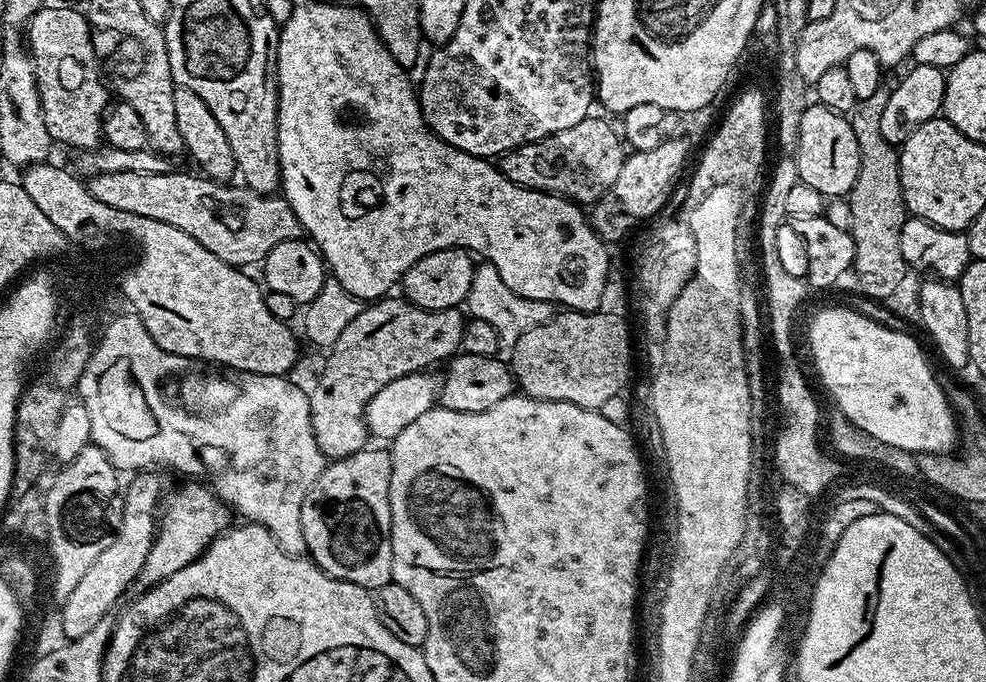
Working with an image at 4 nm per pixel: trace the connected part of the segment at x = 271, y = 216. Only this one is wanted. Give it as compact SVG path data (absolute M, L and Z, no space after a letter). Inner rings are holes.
M192 172L98 173L87 177L86 183L98 202L106 202L106 206L114 206L114 210L126 210L126 214L142 214L142 218L167 222L190 234L194 242L202 242L210 254L227 264L259 265L278 242L301 239L298 218L283 195L263 196L243 186L231 188L231 183L209 180L203 174Z

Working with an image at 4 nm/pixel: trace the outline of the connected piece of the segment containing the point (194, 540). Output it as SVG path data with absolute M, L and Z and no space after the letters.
M184 482L181 488L176 488L167 493L163 497L162 503L158 509L158 523L156 526L156 537L152 540L150 546L150 554L146 554L146 562L140 571L138 581L141 589L147 590L153 584L162 582L170 576L176 574L178 570L182 570L182 566L190 566L190 562L194 562L203 554L205 550L213 544L215 540L223 532L228 531L234 520L234 513L224 501L216 497L216 493L203 482Z

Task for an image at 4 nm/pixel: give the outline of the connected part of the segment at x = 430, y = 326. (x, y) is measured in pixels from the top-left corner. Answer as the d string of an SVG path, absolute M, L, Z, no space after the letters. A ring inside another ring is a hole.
M380 298L377 304L361 307L359 314L354 318L352 322L344 330L342 334L338 335L337 341L327 349L326 355L328 355L328 361L324 364L324 369L320 372L320 377L316 380L316 385L310 388L310 395L308 401L310 402L310 422L312 423L312 430L314 432L314 438L316 439L316 445L318 450L329 461L341 460L346 458L350 454L355 452L361 452L366 447L370 440L370 433L366 422L364 421L364 411L366 406L370 402L370 398L374 398L374 394L378 394L378 390L382 390L382 386L386 386L386 382L394 382L394 378L402 378L406 374L411 372L418 372L421 370L431 369L431 364L436 364L447 361L449 358L457 355L460 343L462 342L462 334L464 333L464 326L466 323L466 316L460 308L447 308L446 310L426 310L425 308L419 308L416 304L413 304L411 300L405 300L403 298L397 298L397 300L388 300L392 298Z

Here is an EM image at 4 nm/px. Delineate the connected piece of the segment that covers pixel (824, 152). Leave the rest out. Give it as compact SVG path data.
M809 103L802 114L795 158L800 183L814 186L814 190L818 190L818 194L825 198L847 197L858 178L860 165L858 138L854 138L851 119L847 115L830 110L822 103Z

